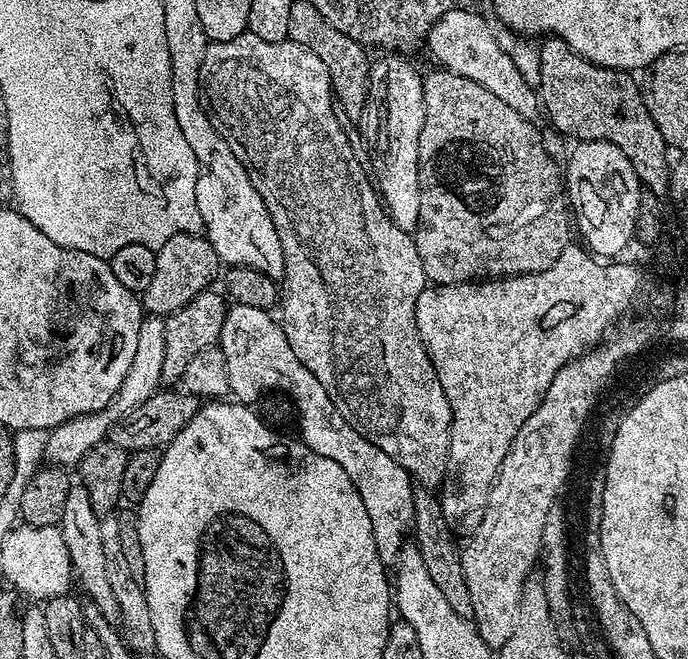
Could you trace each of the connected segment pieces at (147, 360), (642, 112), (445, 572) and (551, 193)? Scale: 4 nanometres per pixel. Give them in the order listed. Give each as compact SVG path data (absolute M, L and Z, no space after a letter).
M145 315L142 326L138 326L138 346L134 346L134 358L126 378L122 382L119 392L102 410L82 414L62 422L57 428L48 433L45 461L56 466L79 465L80 460L86 454L86 450L101 443L109 435L110 429L120 423L137 404L146 402L161 387L162 381L162 358L166 354L166 326L165 317Z
M557 36L547 37L539 49L538 95L543 115L552 123L549 125L565 138L572 135L577 141L605 140L618 146L618 150L630 158L630 166L634 166L634 174L638 174L641 185L656 196L667 197L670 192L670 149L646 110L637 77L635 80L631 71L598 66L582 58Z
M420 486L414 491L414 546L422 554L422 562L426 566L430 579L442 590L446 602L458 615L467 620L472 620L472 603L470 602L470 590L466 590L466 574L462 574L462 548L456 545L457 533L448 525L442 514L442 506L439 499L429 489Z
M435 70L436 72L427 73L424 76L424 101L426 102L426 122L422 122L422 134L418 134L418 170L420 171L420 199L418 201L418 209L420 208L420 221L414 227L414 239L416 249L422 258L422 266L424 267L424 275L432 284L467 284L469 282L479 282L489 278L503 278L505 276L525 276L526 274L534 274L542 270L550 270L550 266L554 266L554 262L558 262L558 254L562 254L562 250L566 250L570 246L568 240L568 224L570 228L570 205L566 199L566 184L562 179L562 168L557 161L544 148L541 129L536 129L537 125L533 121L522 118L522 114L518 114L518 110L510 110L510 106L506 106L506 102L502 102L502 98L498 98L498 94L494 94L490 90L486 90L486 86L478 86L478 82L470 82L470 78L462 78L458 74L447 70Z

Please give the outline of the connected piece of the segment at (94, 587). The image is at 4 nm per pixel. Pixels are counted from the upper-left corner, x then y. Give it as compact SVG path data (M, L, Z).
M73 486L66 494L66 510L62 510L62 518L58 525L62 538L66 542L66 550L70 554L70 562L75 583L92 599L91 603L108 620L120 620L118 602L114 602L114 590L110 590L110 578L106 571L106 554L102 550L101 517L94 510L90 498L83 486Z

